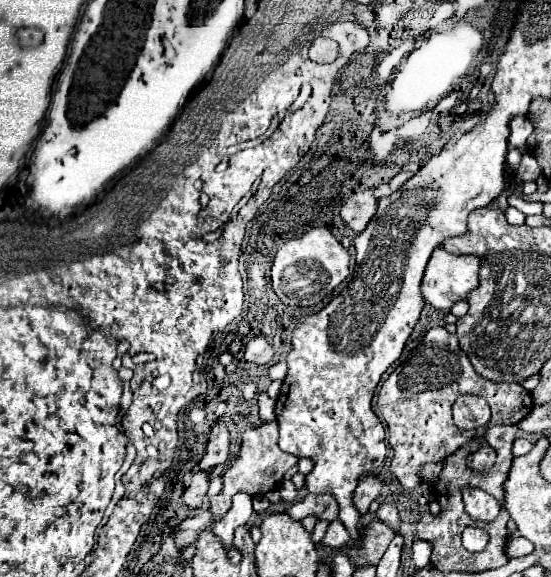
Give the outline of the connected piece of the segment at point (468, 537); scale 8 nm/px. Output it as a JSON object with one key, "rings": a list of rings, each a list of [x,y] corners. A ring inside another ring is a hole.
{"rings":[[[465,528],[463,532],[463,546],[469,552],[483,552],[483,548],[487,548],[487,532],[483,532],[483,528]]]}

